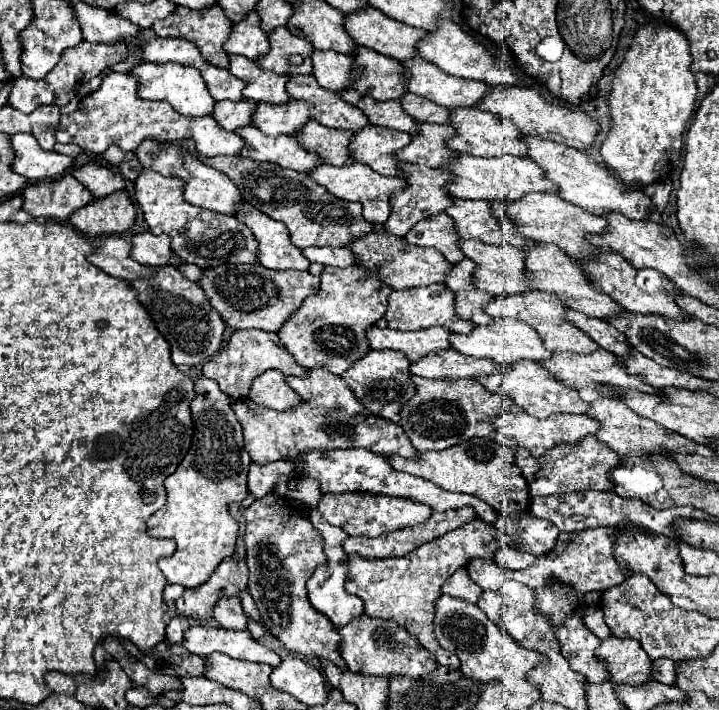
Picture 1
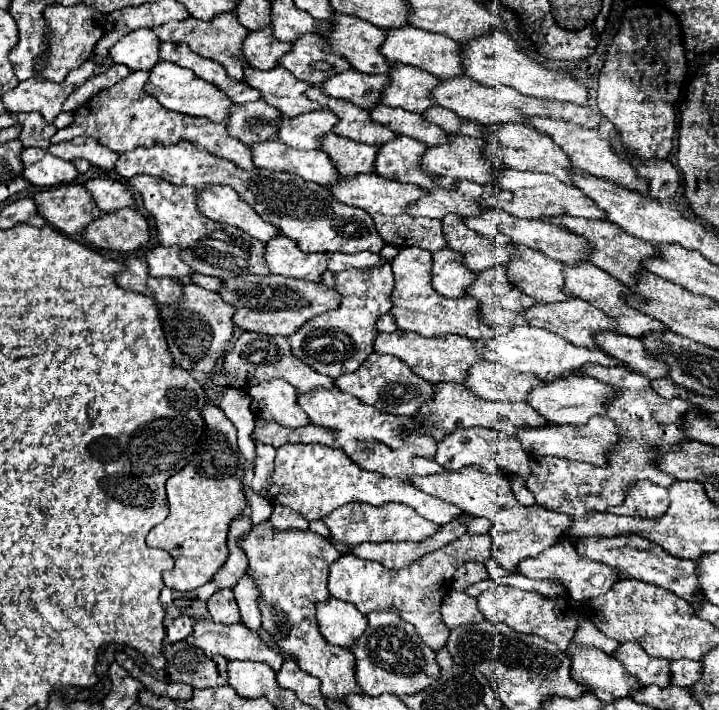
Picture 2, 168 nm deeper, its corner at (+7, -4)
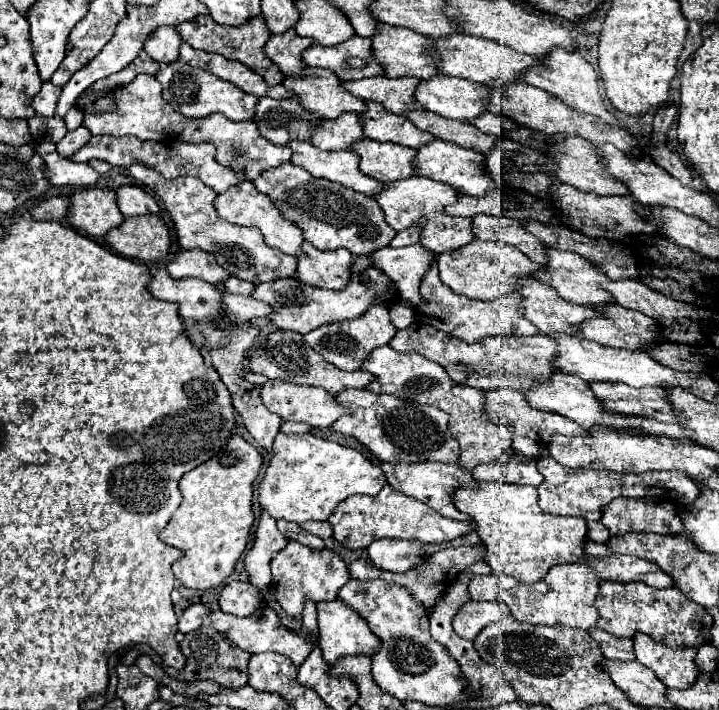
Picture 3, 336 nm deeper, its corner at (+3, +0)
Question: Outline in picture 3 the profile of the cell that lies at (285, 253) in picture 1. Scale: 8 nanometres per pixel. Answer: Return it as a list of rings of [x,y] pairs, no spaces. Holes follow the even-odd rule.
[[[309,242],[303,244],[303,256],[297,258],[297,278],[303,284],[327,290],[343,290],[351,278],[353,254],[347,250],[319,252]]]

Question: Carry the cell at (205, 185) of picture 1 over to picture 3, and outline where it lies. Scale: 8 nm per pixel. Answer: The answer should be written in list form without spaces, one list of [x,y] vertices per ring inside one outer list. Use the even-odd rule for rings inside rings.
[[[243,180],[237,186],[231,186],[227,192],[219,194],[213,204],[215,204],[217,214],[223,220],[239,224],[239,226],[257,226],[261,230],[263,238],[265,238],[265,244],[269,244],[271,248],[277,248],[283,254],[291,254],[291,256],[301,256],[303,254],[303,250],[301,250],[303,232],[299,230],[299,226],[291,224],[289,220],[285,220],[281,216],[281,212],[277,210],[277,206],[271,202],[271,198],[265,196],[265,194],[261,194],[261,192],[257,192],[257,188],[255,188],[253,182]]]

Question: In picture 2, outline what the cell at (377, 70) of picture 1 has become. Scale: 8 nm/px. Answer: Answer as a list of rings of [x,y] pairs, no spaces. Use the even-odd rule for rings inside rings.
[[[391,62],[387,76],[391,78],[391,84],[381,94],[381,102],[385,106],[403,108],[409,112],[423,112],[433,106],[429,92],[435,86],[437,78],[429,72]]]

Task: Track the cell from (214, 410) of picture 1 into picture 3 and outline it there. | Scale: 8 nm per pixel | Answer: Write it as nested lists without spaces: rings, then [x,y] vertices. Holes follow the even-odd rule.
[[[235,434],[211,462],[193,468],[181,478],[179,488],[183,500],[159,538],[185,552],[185,556],[173,564],[173,574],[183,586],[209,590],[233,574],[235,564],[247,548],[249,532],[255,522],[251,500],[253,482],[259,476],[261,464],[261,452]]]

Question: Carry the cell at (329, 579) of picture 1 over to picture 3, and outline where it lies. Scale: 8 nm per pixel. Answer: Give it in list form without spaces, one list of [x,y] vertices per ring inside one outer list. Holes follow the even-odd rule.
[[[341,600],[333,602],[319,602],[317,604],[317,622],[319,622],[319,648],[323,652],[323,660],[329,664],[335,664],[337,660],[345,656],[373,656],[379,652],[381,642],[377,636],[367,628],[367,622],[361,616],[355,616],[351,608],[347,608]]]

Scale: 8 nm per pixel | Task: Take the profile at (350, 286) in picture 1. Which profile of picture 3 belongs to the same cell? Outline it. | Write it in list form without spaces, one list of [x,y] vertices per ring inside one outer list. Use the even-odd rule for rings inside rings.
[[[377,304],[375,308],[369,308],[367,316],[361,316],[359,320],[325,324],[323,328],[317,328],[303,338],[307,344],[311,344],[311,348],[315,348],[315,352],[319,352],[327,362],[339,366],[341,370],[361,370],[361,364],[371,356],[371,352],[383,344],[389,344],[395,332],[397,328],[389,320],[389,310],[383,308],[383,304]]]

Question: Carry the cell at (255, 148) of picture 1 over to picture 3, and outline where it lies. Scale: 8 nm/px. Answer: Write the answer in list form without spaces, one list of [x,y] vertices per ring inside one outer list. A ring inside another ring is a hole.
[[[295,142],[289,144],[289,148],[293,150],[291,162],[305,168],[315,178],[339,182],[367,196],[379,194],[385,186],[359,170],[359,156],[355,152],[325,152],[315,148],[311,142]]]

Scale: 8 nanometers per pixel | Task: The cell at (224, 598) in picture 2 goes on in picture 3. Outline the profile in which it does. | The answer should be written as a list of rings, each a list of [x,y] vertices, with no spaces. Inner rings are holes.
[[[229,582],[221,592],[219,606],[233,616],[251,616],[265,606],[265,594],[249,582]]]

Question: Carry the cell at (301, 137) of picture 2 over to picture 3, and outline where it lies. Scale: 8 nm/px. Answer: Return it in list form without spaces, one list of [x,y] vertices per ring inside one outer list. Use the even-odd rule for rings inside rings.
[[[347,112],[335,120],[325,120],[323,128],[315,132],[311,144],[323,150],[351,150],[351,144],[365,138],[361,116],[355,112]]]

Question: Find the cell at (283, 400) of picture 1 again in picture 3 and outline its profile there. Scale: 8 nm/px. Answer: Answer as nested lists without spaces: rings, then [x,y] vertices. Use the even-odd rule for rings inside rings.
[[[269,380],[263,384],[261,390],[261,398],[263,404],[279,414],[283,420],[293,420],[293,422],[305,422],[311,428],[329,428],[339,416],[343,416],[347,412],[347,408],[343,408],[341,404],[337,404],[335,396],[325,392],[323,388],[313,388],[313,386],[297,386],[297,384],[287,384],[287,382],[277,382],[277,380]]]

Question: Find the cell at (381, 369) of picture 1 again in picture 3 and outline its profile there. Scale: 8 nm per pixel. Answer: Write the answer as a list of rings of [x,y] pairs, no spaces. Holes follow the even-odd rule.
[[[383,346],[383,348],[377,348],[377,350],[371,354],[371,358],[367,358],[367,364],[363,364],[361,370],[367,370],[367,372],[371,372],[371,374],[375,376],[375,380],[371,382],[371,392],[377,392],[377,394],[395,394],[395,396],[399,396],[399,398],[415,400],[415,402],[419,402],[419,404],[431,404],[431,406],[447,412],[447,414],[450,415],[448,424],[449,431],[455,436],[455,440],[457,440],[459,446],[461,446],[461,464],[459,464],[459,466],[471,470],[471,468],[475,468],[475,466],[479,466],[479,464],[497,460],[503,452],[511,450],[511,436],[513,436],[513,434],[511,434],[507,428],[501,428],[501,426],[497,426],[495,422],[491,422],[491,420],[487,418],[487,412],[483,410],[483,406],[485,406],[483,390],[469,388],[469,386],[465,386],[465,384],[455,384],[455,382],[447,376],[445,368],[441,368],[439,364],[423,358],[421,354],[415,354],[415,352],[395,352],[391,346]]]

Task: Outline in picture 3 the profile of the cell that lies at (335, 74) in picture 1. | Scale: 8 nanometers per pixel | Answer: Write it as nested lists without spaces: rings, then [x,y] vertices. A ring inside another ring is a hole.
[[[377,76],[343,82],[343,86],[357,98],[383,104],[393,114],[409,114],[413,110],[419,110],[419,104],[415,102],[415,90],[419,82],[419,78]]]

